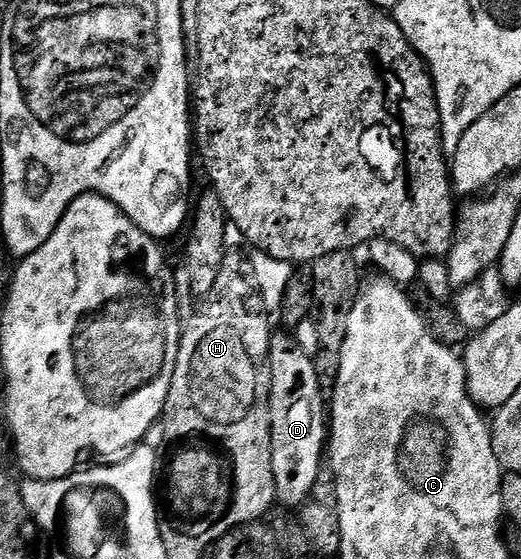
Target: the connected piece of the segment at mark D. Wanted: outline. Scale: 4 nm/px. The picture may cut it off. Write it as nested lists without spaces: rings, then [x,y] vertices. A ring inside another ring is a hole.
[[[273,333],[268,363],[272,373],[270,408],[276,502],[298,508],[306,500],[310,488],[314,488],[326,454],[326,398],[318,384],[313,355],[302,352],[291,333]]]

